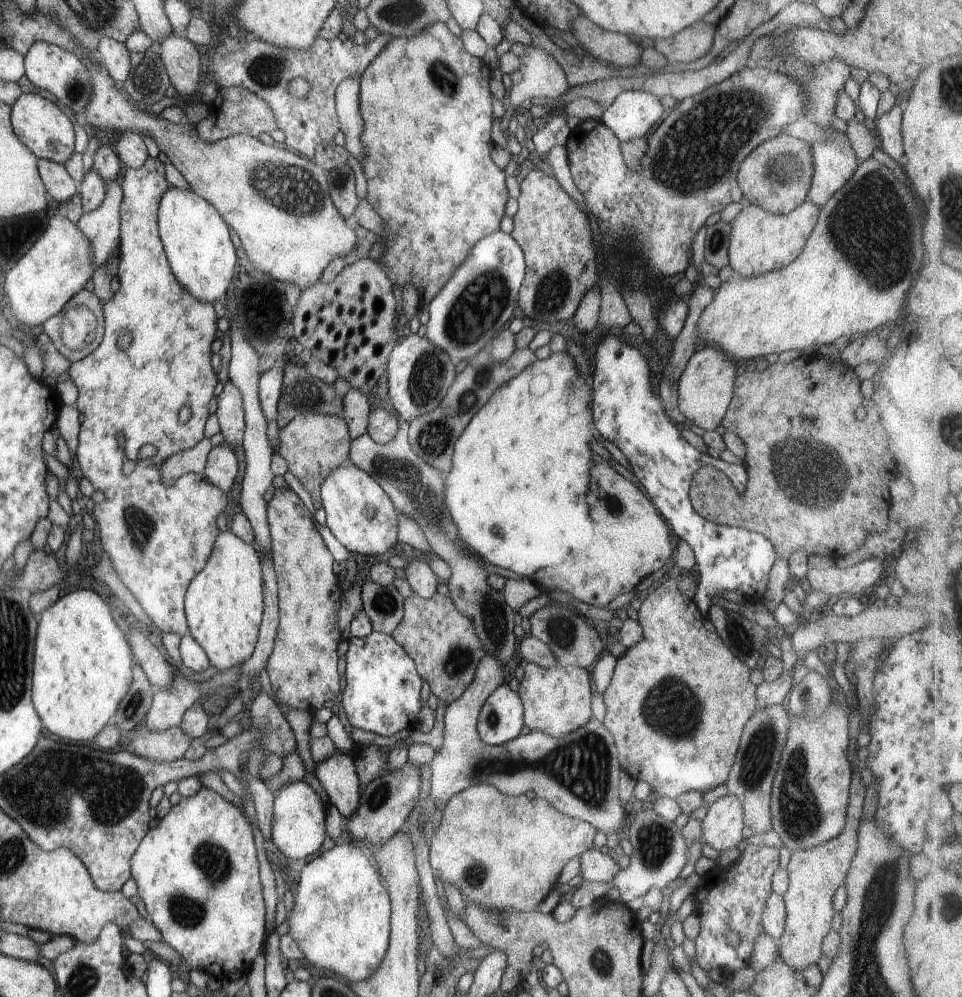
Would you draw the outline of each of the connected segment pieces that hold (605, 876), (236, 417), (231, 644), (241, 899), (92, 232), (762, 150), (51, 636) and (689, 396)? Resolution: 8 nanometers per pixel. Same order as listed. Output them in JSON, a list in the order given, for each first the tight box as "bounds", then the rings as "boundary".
[{"bounds":[578,849,620,886],"boundary":[[[587,849],[578,857],[582,880],[600,882],[601,886],[613,878],[620,869],[612,854],[602,854],[597,849]]]},{"bounds":[215,380,244,447],"boundary":[[[226,380],[220,394],[216,397],[215,416],[218,420],[222,438],[231,447],[242,443],[244,431],[244,408],[239,389]]]},{"bounds":[184,531,263,671],"boundary":[[[231,531],[219,532],[205,566],[191,579],[184,594],[188,634],[205,651],[211,666],[222,671],[251,656],[263,609],[262,572],[256,550]]]},{"bounds":[130,786,265,980],"boundary":[[[201,786],[192,796],[181,797],[177,804],[171,805],[167,814],[158,820],[157,825],[145,833],[135,852],[131,855],[130,877],[135,880],[139,900],[144,904],[149,918],[161,933],[162,941],[171,946],[175,952],[178,952],[179,956],[186,960],[191,968],[201,969],[209,975],[224,980],[233,972],[249,970],[253,958],[263,949],[261,941],[264,931],[263,925],[265,924],[265,907],[263,906],[263,897],[261,897],[261,884],[259,883],[257,866],[255,842],[253,842],[253,836],[251,835],[250,824],[243,817],[243,811],[240,811],[232,803],[225,801],[212,789]]]},{"bounds":[75,181,122,271],"boundary":[[[111,181],[105,186],[105,190],[101,204],[89,213],[83,212],[75,223],[81,234],[89,241],[93,271],[106,262],[107,256],[120,241],[118,210],[122,188],[116,181]]]},{"bounds":[736,133,813,215],"boundary":[[[779,133],[773,140],[761,142],[741,162],[736,172],[736,181],[742,192],[742,202],[774,215],[787,214],[805,200],[813,169],[810,144]]]},{"bounds":[33,590,132,743],"boundary":[[[71,590],[67,592],[61,598],[58,598],[51,606],[44,608],[40,614],[37,623],[37,636],[36,636],[36,652],[33,654],[33,706],[35,707],[37,714],[40,715],[40,721],[43,728],[46,728],[51,734],[56,734],[61,740],[67,740],[67,742],[82,743],[89,742],[107,723],[111,723],[112,716],[118,707],[118,702],[123,698],[123,695],[127,692],[129,685],[132,681],[131,665],[132,652],[129,646],[127,636],[125,636],[113,618],[111,617],[111,611],[107,603],[105,603],[95,592],[90,590]]]},{"bounds":[676,346,735,431],"boundary":[[[711,346],[697,349],[686,362],[676,382],[678,409],[685,418],[705,431],[713,431],[720,424],[733,396],[735,365],[721,350]]]}]

